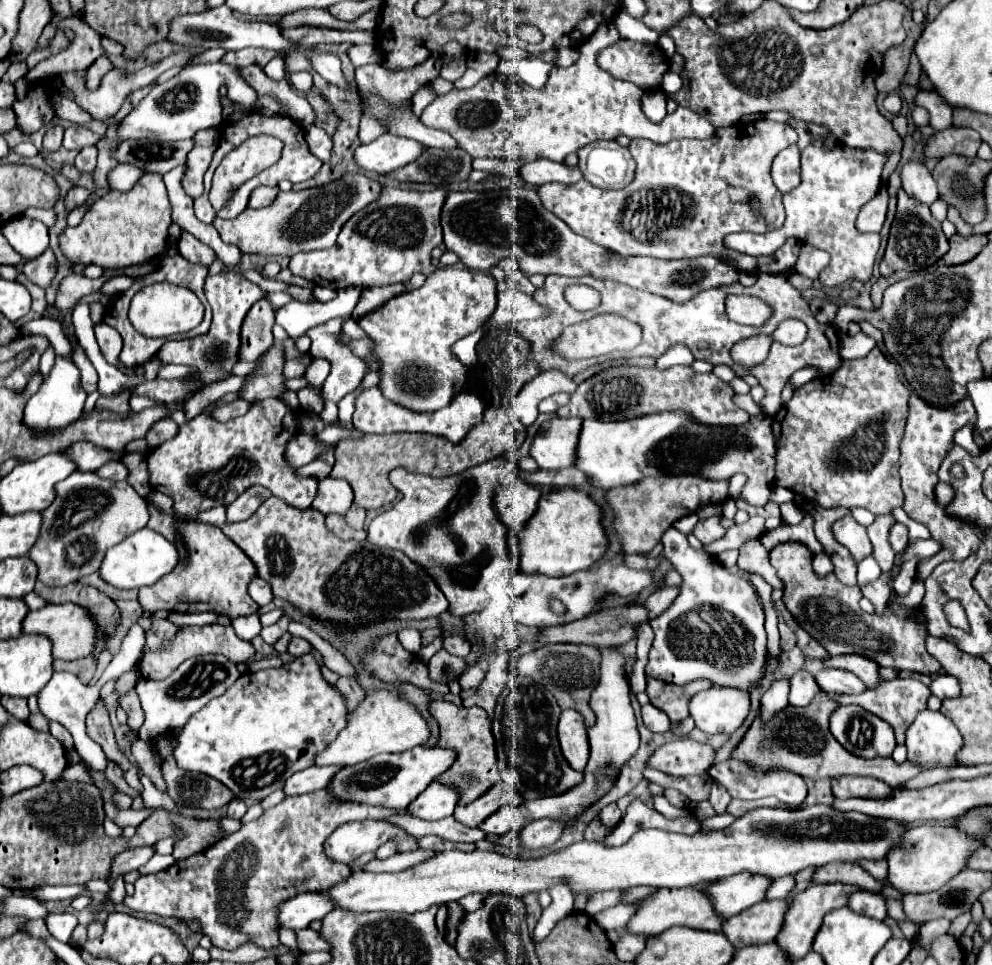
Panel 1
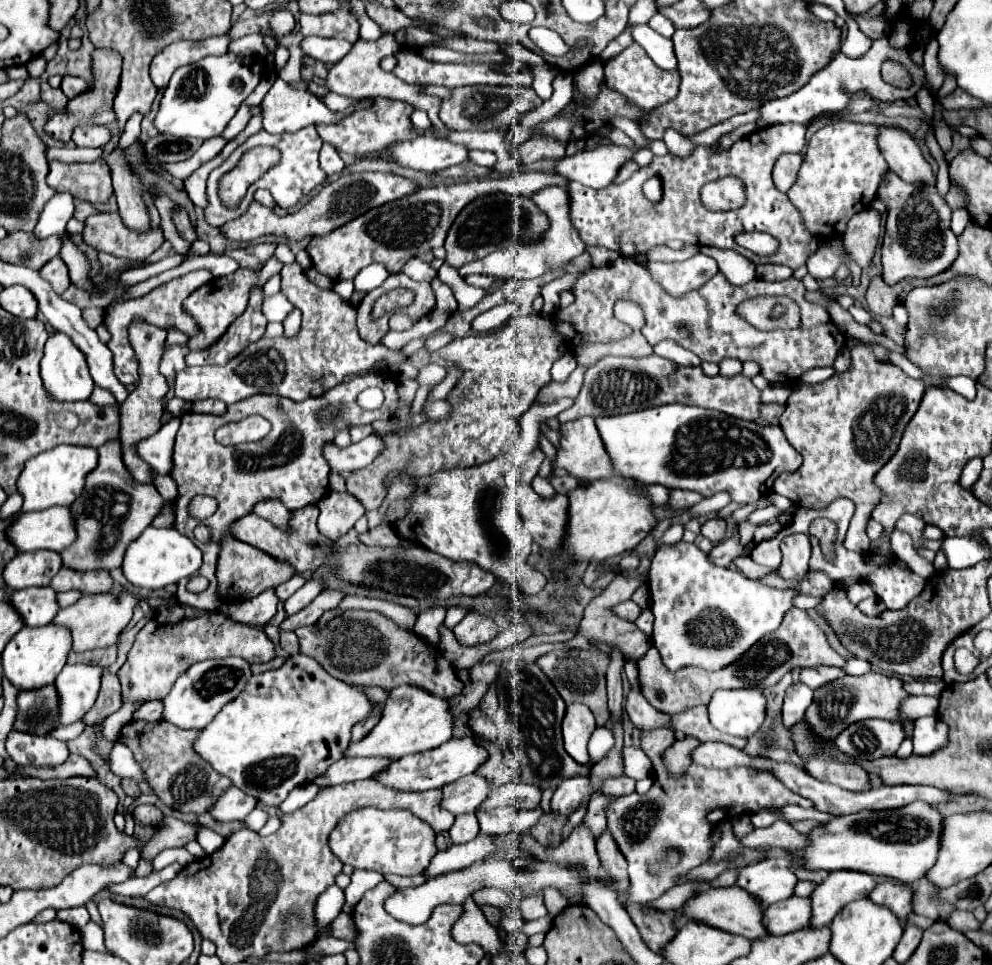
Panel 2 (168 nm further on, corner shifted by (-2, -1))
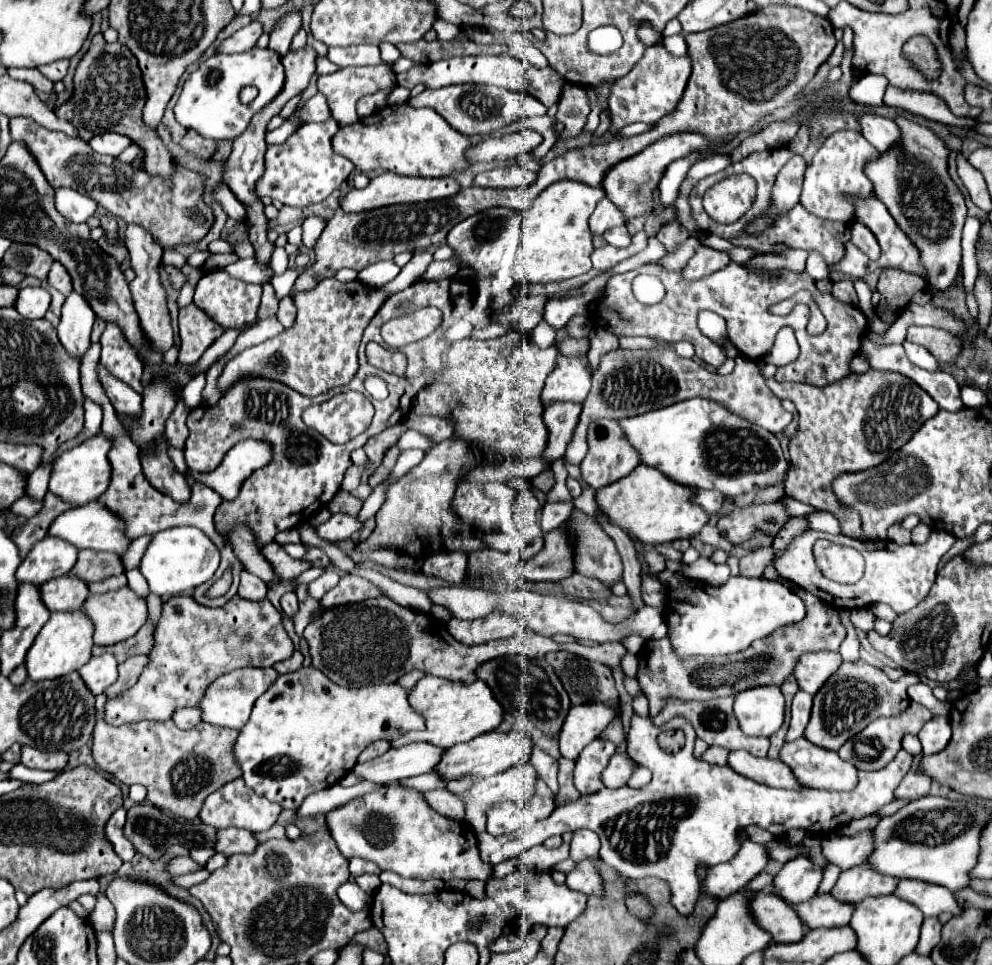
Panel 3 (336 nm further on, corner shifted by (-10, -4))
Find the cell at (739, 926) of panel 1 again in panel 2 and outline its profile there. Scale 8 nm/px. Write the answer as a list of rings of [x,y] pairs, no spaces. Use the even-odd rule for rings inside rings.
[[[790,896],[788,900],[780,900],[778,904],[770,904],[764,908],[762,924],[768,934],[790,934],[794,930],[806,928],[810,920],[810,900]]]

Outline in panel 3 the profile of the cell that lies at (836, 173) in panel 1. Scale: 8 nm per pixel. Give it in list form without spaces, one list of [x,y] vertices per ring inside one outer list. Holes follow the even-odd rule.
[[[836,131],[824,141],[820,151],[814,155],[812,165],[806,169],[800,205],[822,219],[852,223],[854,207],[846,201],[846,195],[860,199],[860,197],[866,197],[874,189],[868,177],[864,175],[862,167],[866,161],[876,159],[878,155],[880,153],[860,135],[860,131]]]

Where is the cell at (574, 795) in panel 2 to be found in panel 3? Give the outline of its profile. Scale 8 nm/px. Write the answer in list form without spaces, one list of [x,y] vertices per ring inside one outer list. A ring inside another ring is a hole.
[[[602,735],[596,737],[588,747],[584,747],[574,769],[574,785],[580,791],[580,795],[596,793],[604,787],[600,781],[600,773],[604,771],[614,751],[616,751],[616,745],[604,739]]]

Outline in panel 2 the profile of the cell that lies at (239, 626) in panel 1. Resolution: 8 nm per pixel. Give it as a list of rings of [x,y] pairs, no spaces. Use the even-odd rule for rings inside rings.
[[[266,590],[260,596],[246,600],[246,602],[236,602],[236,604],[222,604],[218,610],[224,616],[230,616],[232,620],[246,624],[246,626],[266,626],[270,618],[276,614],[278,600],[274,590]]]

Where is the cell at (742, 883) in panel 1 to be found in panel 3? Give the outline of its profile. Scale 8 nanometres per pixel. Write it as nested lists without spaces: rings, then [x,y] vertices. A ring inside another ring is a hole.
[[[796,857],[788,861],[774,877],[774,885],[780,889],[780,897],[794,905],[812,899],[818,893],[822,881],[822,869],[808,857]]]

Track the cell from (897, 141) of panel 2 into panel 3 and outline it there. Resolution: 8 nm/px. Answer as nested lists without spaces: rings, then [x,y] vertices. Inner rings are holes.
[[[860,113],[856,115],[856,121],[860,125],[860,133],[878,149],[886,151],[894,143],[900,141],[900,131],[892,119],[872,115],[872,113]]]

